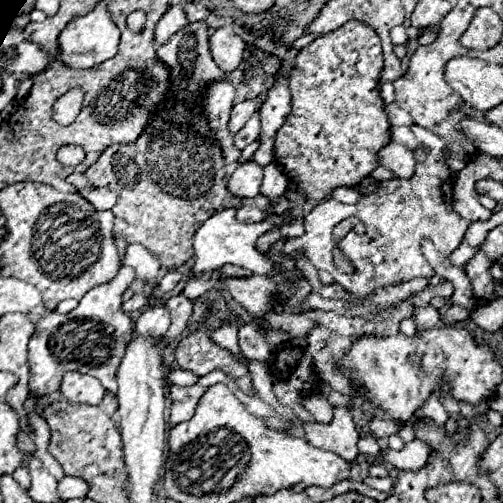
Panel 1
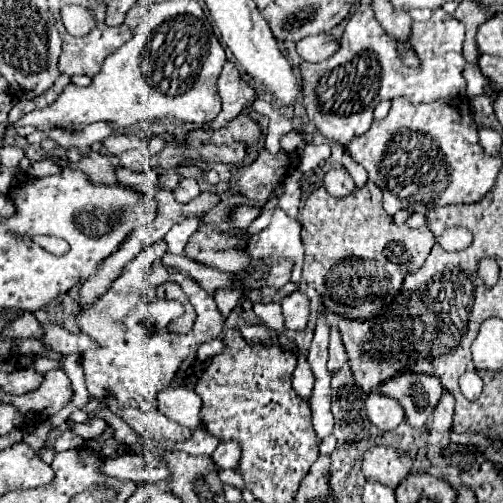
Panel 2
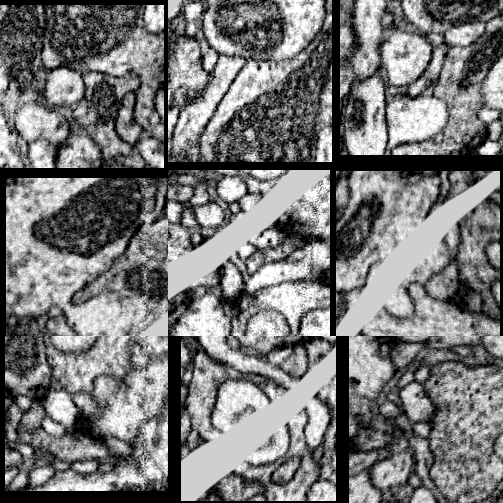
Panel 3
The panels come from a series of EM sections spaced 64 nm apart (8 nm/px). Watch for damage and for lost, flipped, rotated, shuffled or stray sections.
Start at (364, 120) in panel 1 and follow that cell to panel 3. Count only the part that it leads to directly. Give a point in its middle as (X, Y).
(478, 404)

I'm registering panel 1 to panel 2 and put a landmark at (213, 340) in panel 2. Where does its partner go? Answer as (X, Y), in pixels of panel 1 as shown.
(331, 197)

